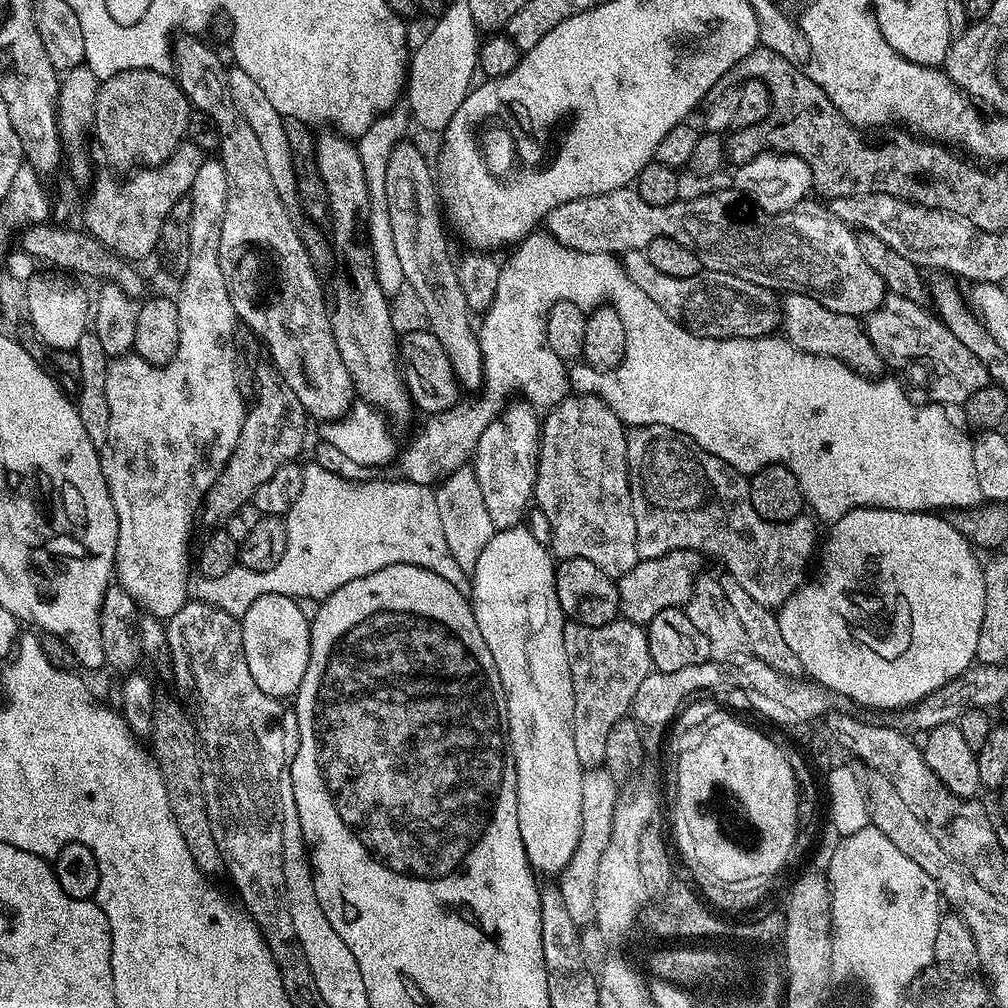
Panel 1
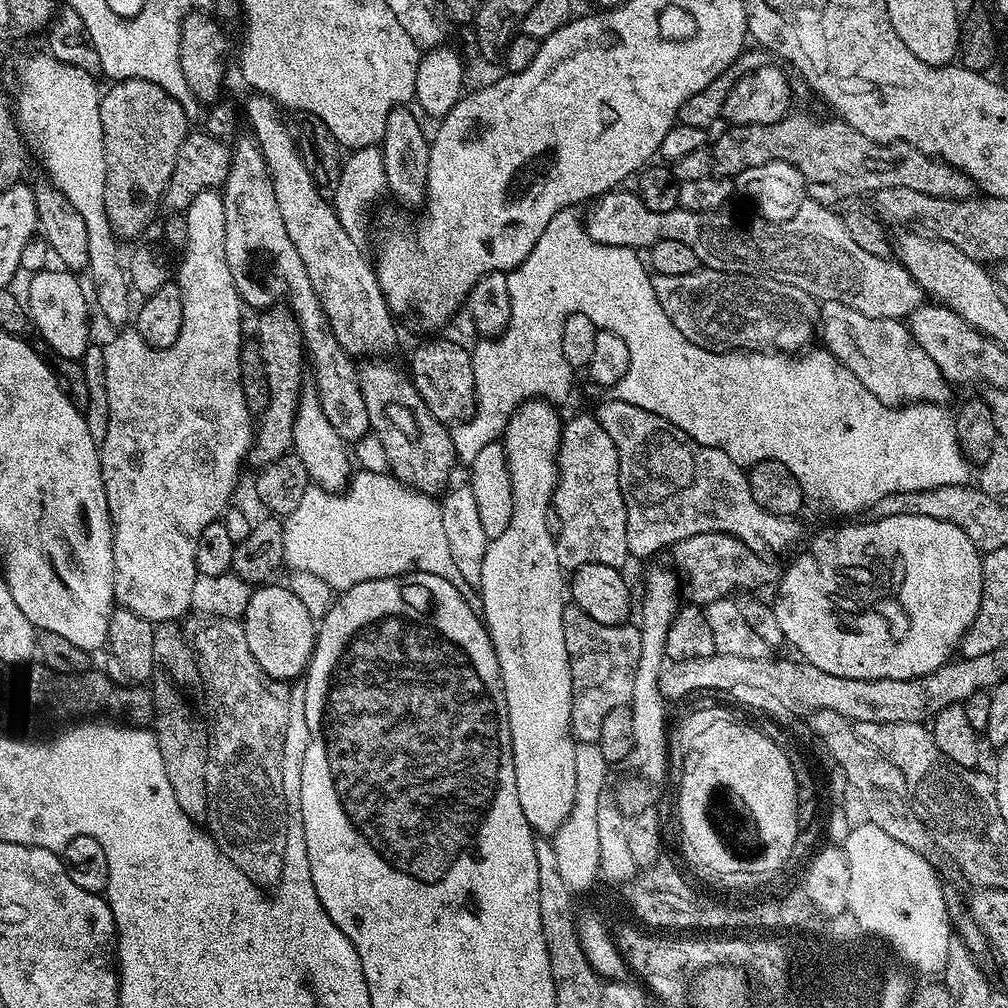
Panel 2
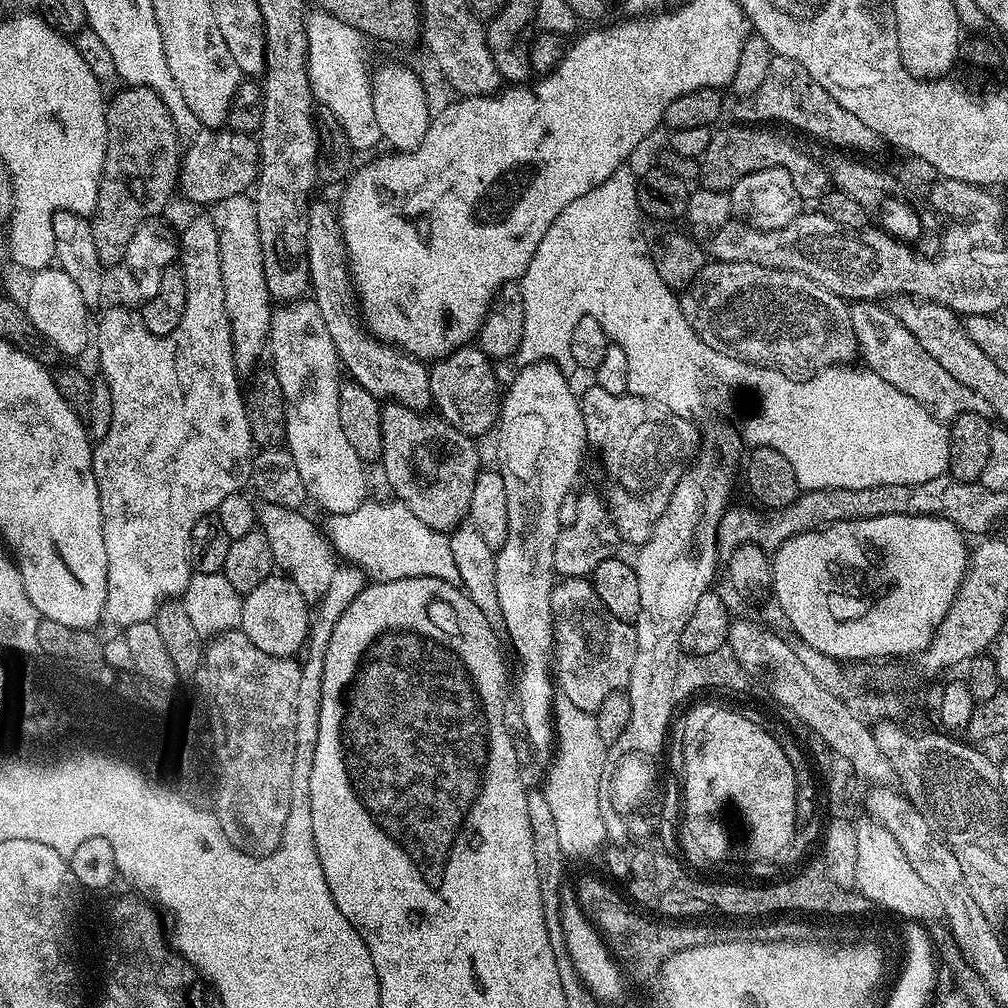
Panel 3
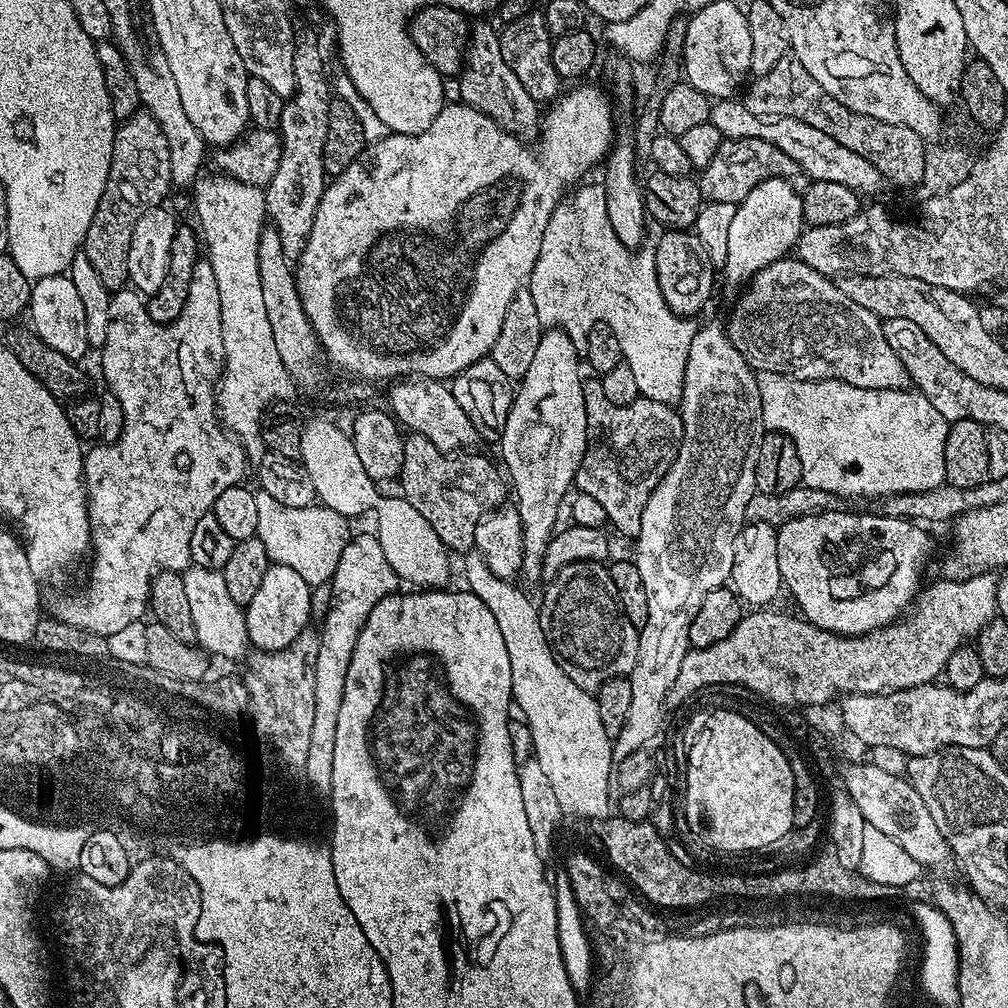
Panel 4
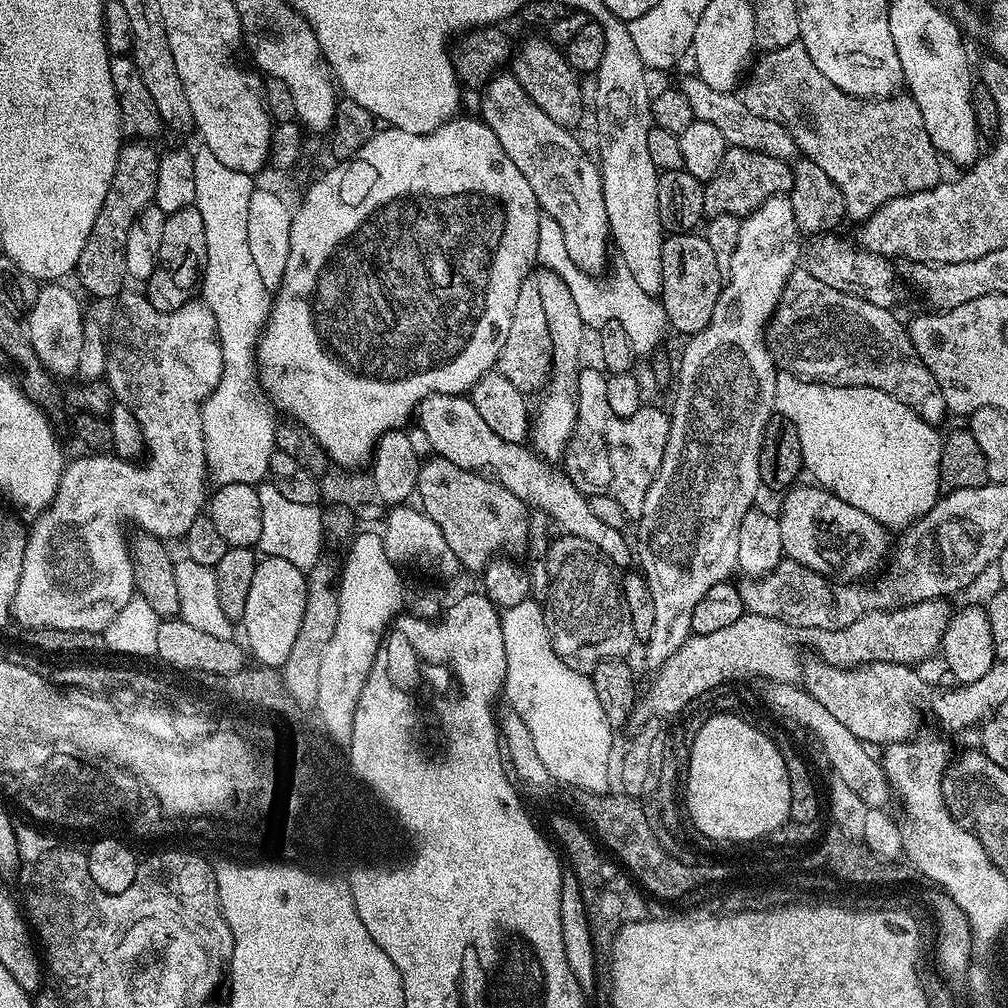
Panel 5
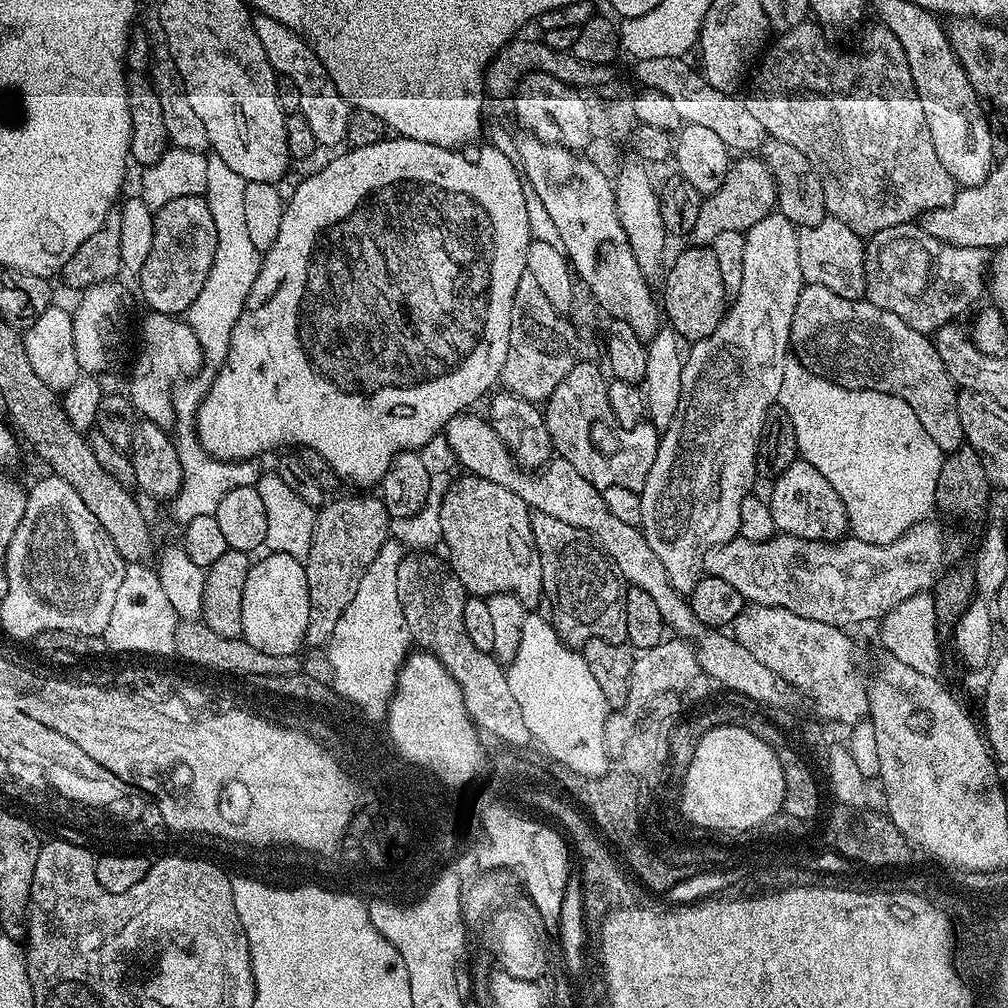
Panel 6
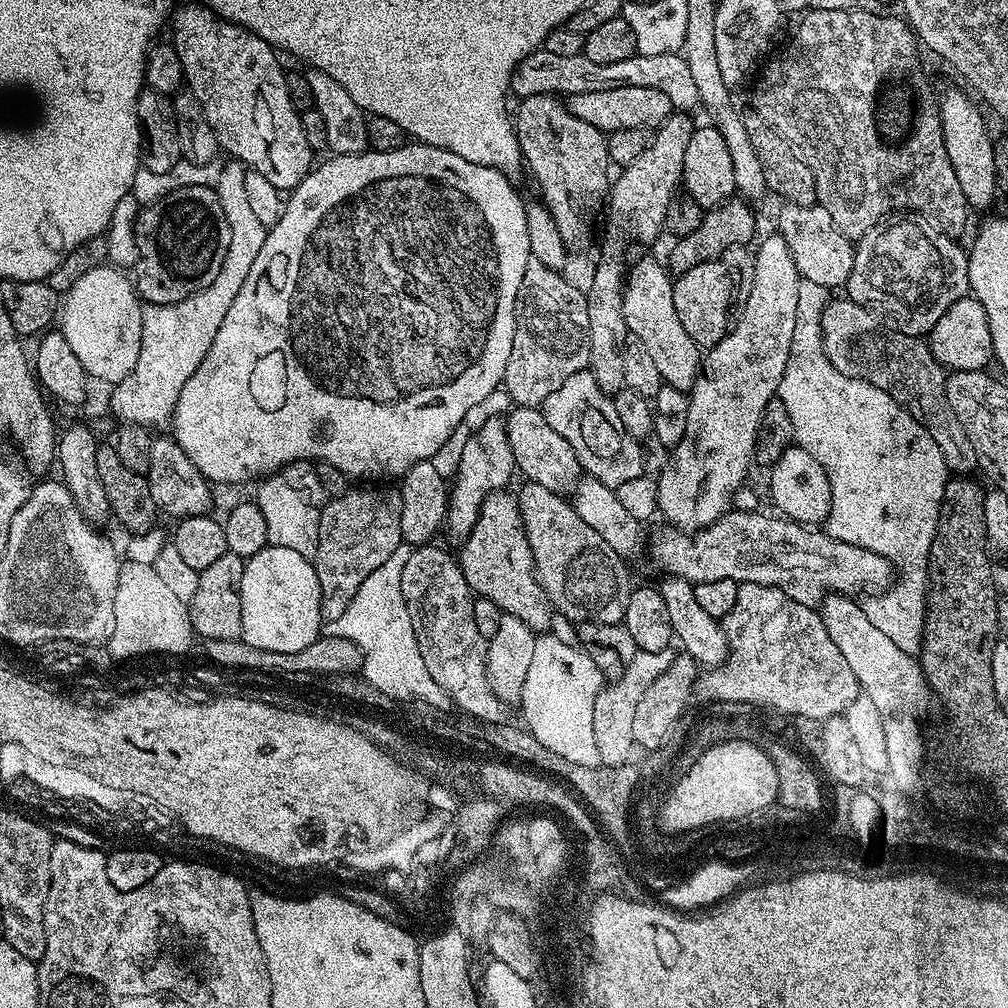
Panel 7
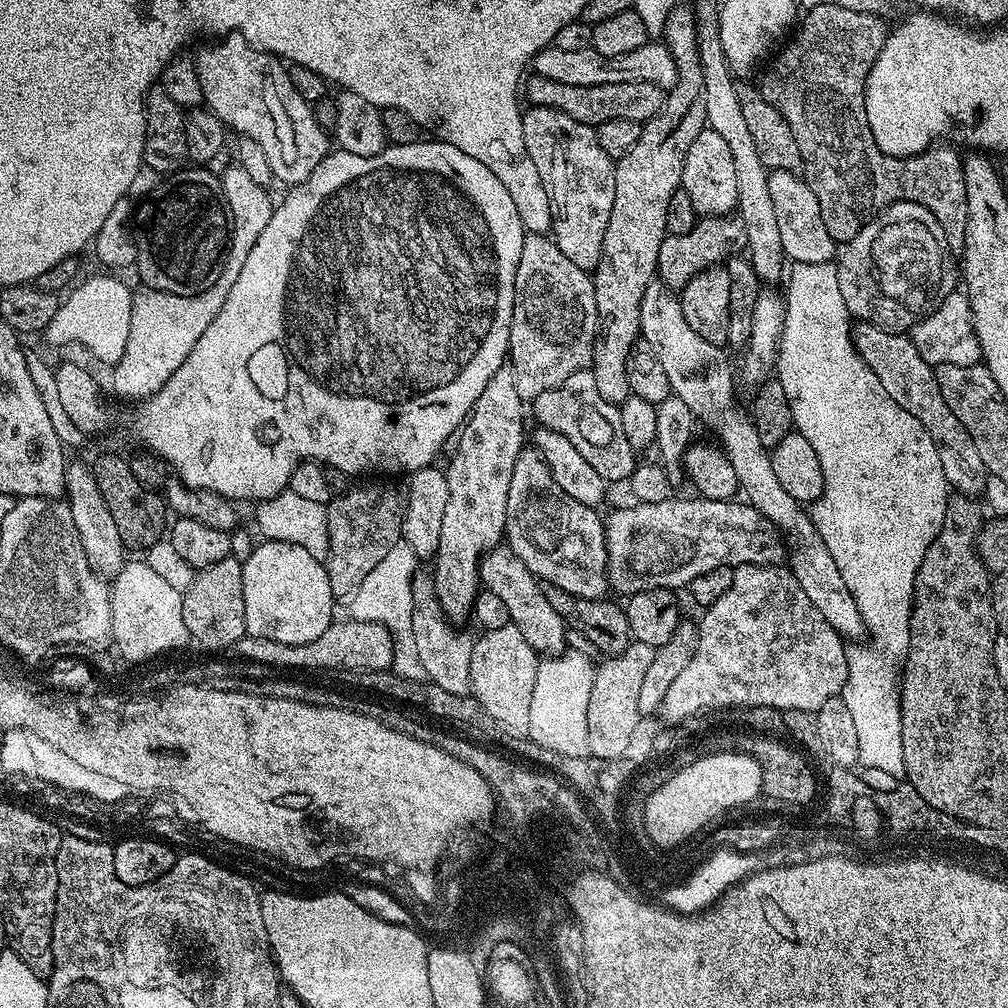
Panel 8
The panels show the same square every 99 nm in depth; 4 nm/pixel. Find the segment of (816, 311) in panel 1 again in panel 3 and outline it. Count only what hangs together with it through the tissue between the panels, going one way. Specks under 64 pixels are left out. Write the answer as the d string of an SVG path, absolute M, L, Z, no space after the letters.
M855 301L850 307L851 326L855 332L857 349L861 361L866 362L865 367L876 374L888 384L894 386L899 392L906 393L914 401L918 401L932 415L939 420L948 422L959 417L962 413L975 412L980 404L979 397L968 386L954 378L948 370L939 365L936 358L931 357L914 334L902 326L900 320L875 301Z

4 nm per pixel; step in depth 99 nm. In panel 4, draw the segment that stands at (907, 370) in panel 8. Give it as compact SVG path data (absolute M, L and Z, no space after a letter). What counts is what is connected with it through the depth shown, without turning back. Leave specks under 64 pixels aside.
M798 258L776 260L770 266L762 269L757 276L747 281L744 290L745 292L740 296L740 301L732 308L732 317L729 318L728 324L726 323L726 331L732 339L732 345L746 358L748 365L757 373L773 372L783 376L792 376L795 380L841 380L850 386L862 386L870 390L878 390L879 388L907 389L909 387L910 379L907 368L900 360L899 354L887 340L884 333L884 324L880 317L874 315L870 310L866 310L866 306L858 306L858 302L846 298L846 294L842 294L839 283L835 279L823 276L818 270L814 270L814 266L806 266L806 262L802 262Z

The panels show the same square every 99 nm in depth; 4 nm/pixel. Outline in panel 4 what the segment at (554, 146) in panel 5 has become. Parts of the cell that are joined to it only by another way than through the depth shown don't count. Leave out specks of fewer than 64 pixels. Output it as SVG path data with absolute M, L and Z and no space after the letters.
M473 23L470 28L464 67L458 77L459 99L474 110L486 114L498 127L521 138L527 137L528 128L539 129L542 124L542 108L536 99L526 94L526 86L518 82L518 74L502 58L497 29L488 24Z

